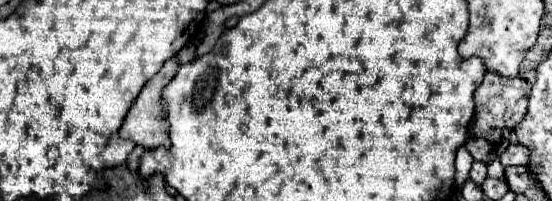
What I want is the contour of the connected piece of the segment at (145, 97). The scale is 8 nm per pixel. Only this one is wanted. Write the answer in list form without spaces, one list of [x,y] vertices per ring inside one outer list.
[[[169,58],[161,72],[157,72],[141,90],[135,104],[131,106],[123,126],[121,136],[133,140],[135,144],[141,144],[143,148],[157,148],[157,146],[169,146],[167,138],[167,122],[163,120],[163,88],[175,78],[179,68],[177,58]]]

